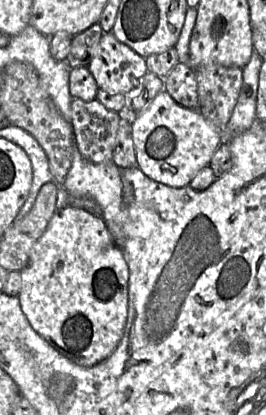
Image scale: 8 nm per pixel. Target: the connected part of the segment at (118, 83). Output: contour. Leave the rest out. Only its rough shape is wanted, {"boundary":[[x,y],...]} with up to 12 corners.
{"boundary":[[102,35],[88,69],[99,88],[131,95],[146,58]]}

